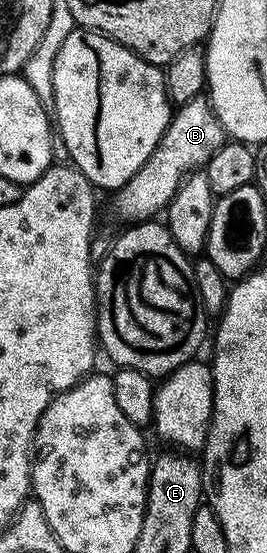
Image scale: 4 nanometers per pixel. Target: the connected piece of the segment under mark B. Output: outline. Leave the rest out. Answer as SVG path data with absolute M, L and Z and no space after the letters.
M205 94L183 102L173 114L150 159L124 184L123 189L115 194L117 215L124 223L139 223L149 220L149 217L155 216L159 210L165 210L185 177L203 168L225 143L225 131Z

